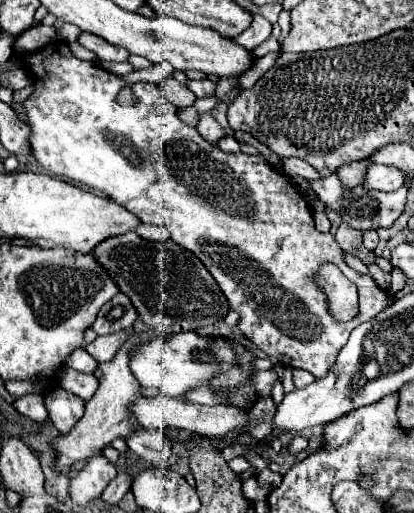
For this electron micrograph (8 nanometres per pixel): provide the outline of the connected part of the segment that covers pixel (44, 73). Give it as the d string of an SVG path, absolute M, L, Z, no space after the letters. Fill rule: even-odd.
M53 41L35 53L27 53L23 61L35 77L35 89L23 103L35 159L53 175L81 181L113 197L143 223L169 229L175 243L201 259L225 293L229 307L239 313L241 333L267 357L323 377L339 349L347 343L349 333L387 307L387 293L379 289L375 279L347 267L333 235L323 235L315 229L309 203L291 185L287 175L281 175L277 169L273 171L261 155L225 153L217 145L203 141L195 127L179 119L178 108L161 95L157 83L131 83L137 103L121 107L115 103L115 95L127 81L95 63L73 57L69 45L63 41ZM323 263L337 265L357 287L359 315L349 323L337 323L327 313L327 301L313 283L313 271Z

